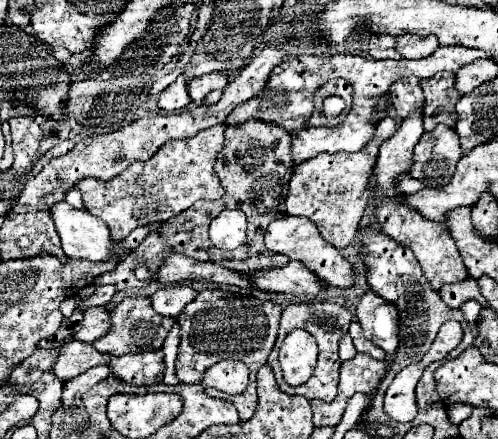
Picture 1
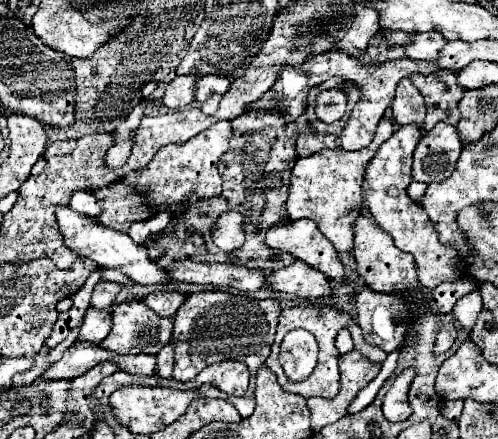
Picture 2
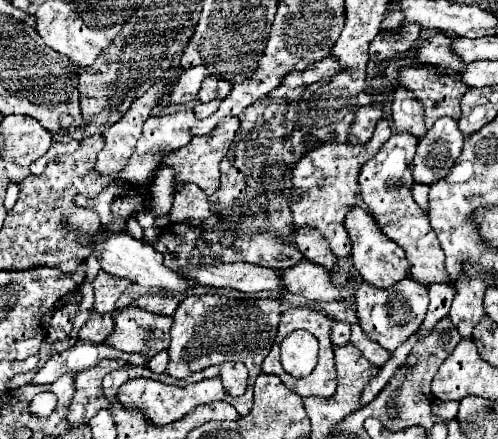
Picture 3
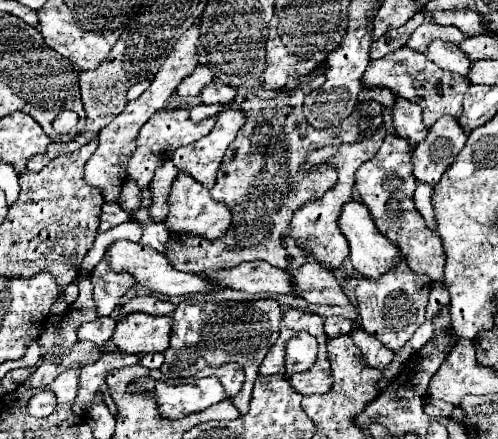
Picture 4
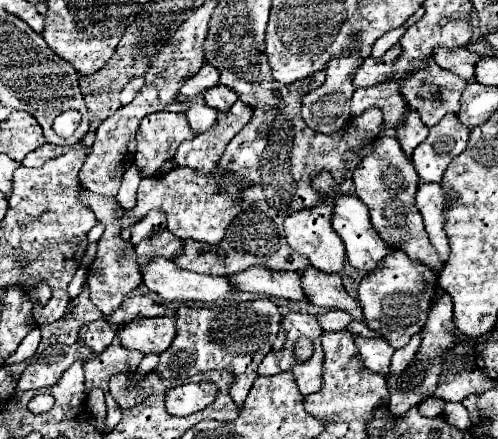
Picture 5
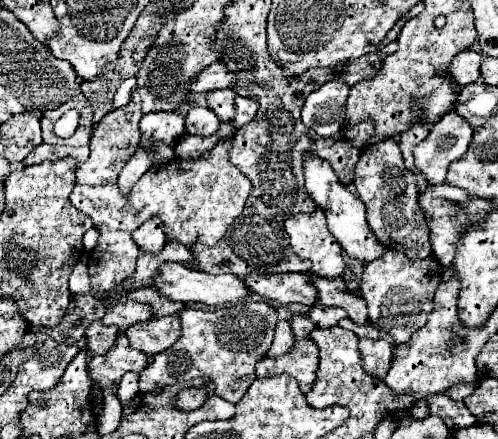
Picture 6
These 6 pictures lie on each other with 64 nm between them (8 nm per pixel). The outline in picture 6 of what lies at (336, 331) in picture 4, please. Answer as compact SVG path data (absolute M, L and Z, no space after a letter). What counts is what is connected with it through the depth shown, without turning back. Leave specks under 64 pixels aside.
M316 304L308 310L306 316L316 324L316 328L330 328L330 326L336 326L340 318L346 318L346 312L342 308L326 308Z

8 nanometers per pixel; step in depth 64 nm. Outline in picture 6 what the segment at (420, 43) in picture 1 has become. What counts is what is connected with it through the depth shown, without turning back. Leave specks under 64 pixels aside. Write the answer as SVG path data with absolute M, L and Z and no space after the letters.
M464 50L460 52L460 56L456 56L456 62L452 64L452 76L460 86L470 82L482 82L480 62L482 62L482 56L478 52Z

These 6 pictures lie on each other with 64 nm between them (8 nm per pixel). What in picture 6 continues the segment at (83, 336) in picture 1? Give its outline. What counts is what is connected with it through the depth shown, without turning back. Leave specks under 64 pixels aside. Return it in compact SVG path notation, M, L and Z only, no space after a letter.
M96 320L86 328L84 336L86 336L86 348L90 356L102 356L116 344L118 328L104 326L100 320Z

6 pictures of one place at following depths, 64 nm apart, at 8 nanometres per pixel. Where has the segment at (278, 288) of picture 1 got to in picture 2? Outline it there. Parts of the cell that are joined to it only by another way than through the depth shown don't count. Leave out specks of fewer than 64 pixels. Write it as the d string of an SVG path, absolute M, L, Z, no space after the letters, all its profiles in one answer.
M296 260L294 264L280 268L276 272L270 272L268 284L272 290L296 294L300 298L332 296L332 288L328 286L328 278L320 270L304 264L302 260Z

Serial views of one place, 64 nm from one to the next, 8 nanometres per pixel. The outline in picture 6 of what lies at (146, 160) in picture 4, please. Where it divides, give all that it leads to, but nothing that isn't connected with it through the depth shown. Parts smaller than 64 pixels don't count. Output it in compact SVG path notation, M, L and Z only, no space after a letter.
M152 112L140 120L142 144L156 144L156 162L164 164L174 158L174 144L186 134L184 118L176 112Z

